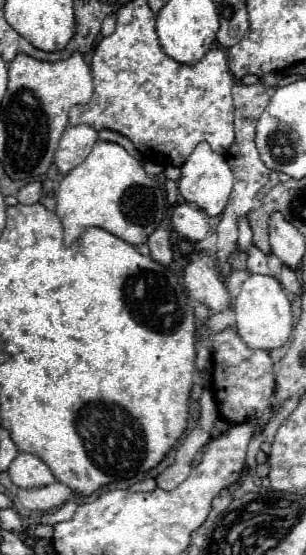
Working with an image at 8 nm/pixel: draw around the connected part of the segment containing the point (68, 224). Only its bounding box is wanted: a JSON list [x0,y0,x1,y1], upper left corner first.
[56,141,166,245]

